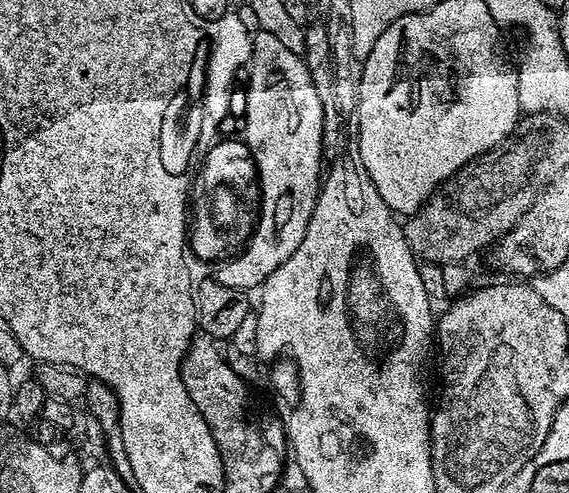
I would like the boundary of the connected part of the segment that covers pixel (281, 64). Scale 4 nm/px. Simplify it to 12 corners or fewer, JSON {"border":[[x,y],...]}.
{"border":[[253,33],[244,143],[262,213],[212,279],[257,289],[300,246],[324,179],[305,59]]}

